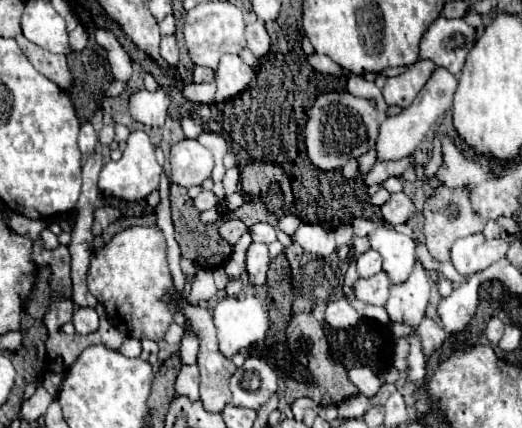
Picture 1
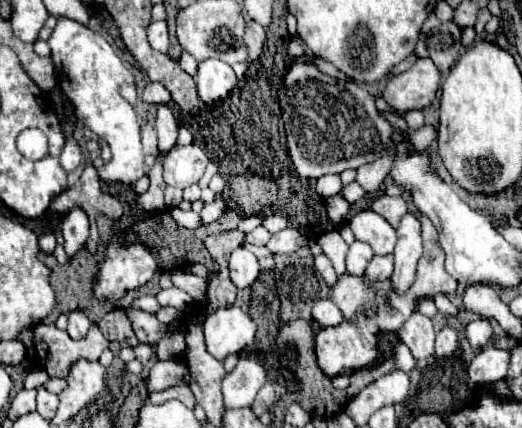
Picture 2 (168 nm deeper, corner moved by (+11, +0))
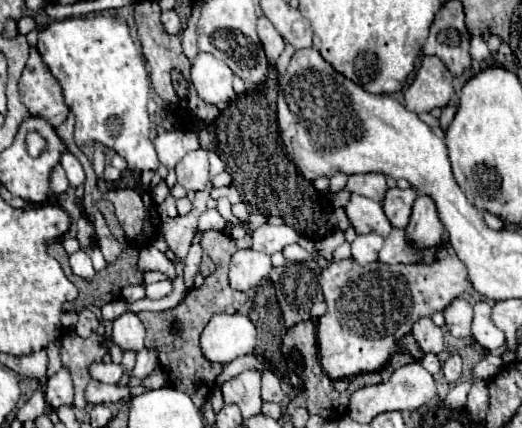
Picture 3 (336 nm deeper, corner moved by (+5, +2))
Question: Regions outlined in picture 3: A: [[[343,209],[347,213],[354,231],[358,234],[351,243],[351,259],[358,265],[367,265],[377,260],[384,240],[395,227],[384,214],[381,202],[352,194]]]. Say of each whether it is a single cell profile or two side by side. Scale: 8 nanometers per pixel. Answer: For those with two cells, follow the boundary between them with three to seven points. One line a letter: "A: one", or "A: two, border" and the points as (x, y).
A: two, border (358, 235), (375, 232), (384, 238)

